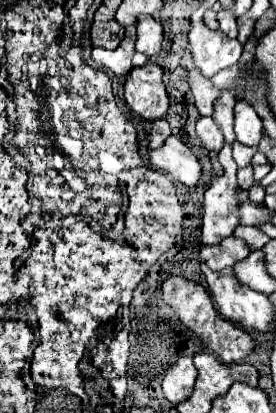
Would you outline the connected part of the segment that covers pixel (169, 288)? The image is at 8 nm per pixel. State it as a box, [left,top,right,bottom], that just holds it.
[162,276,254,362]

